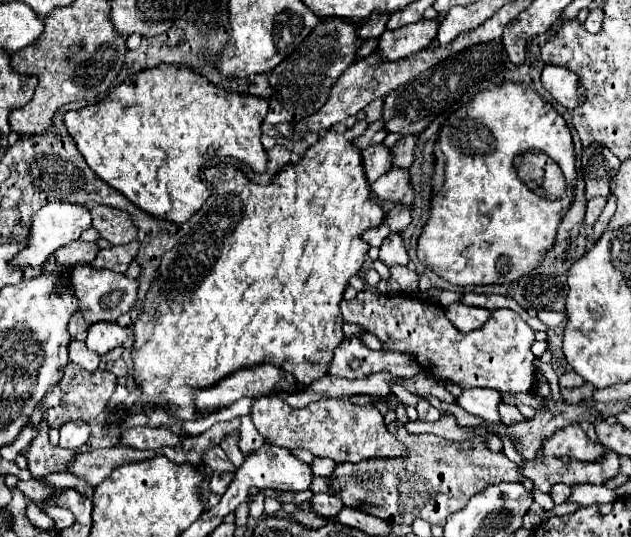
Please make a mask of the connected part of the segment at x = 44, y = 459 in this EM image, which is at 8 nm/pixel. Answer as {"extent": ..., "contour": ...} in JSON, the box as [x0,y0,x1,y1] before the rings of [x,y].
{"extent":[26,419,74,477],"contour":[[[42,419],[42,423],[38,425],[36,437],[32,439],[30,447],[26,449],[26,455],[28,455],[28,469],[30,469],[32,477],[42,477],[48,473],[62,471],[64,465],[72,461],[74,451],[52,445],[48,441],[48,423],[46,423],[46,419]]]}

